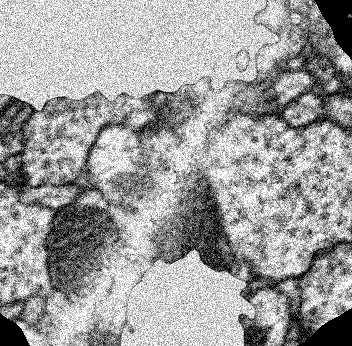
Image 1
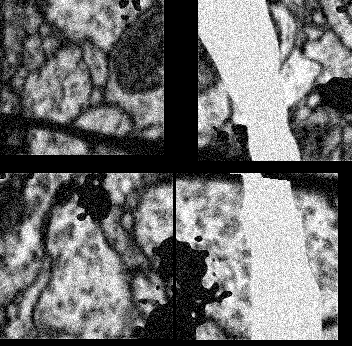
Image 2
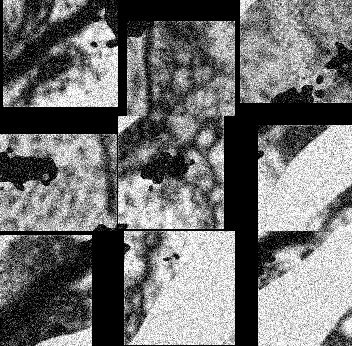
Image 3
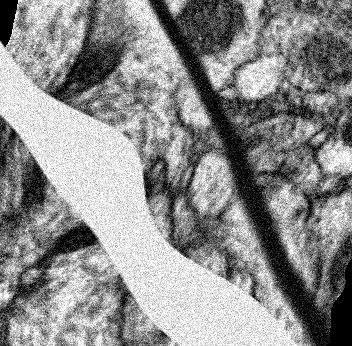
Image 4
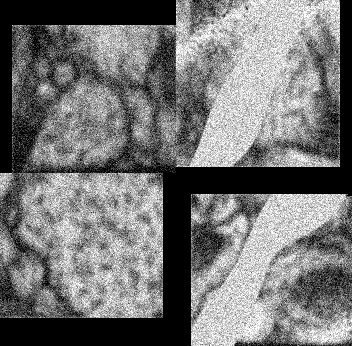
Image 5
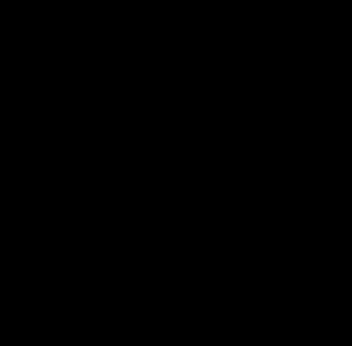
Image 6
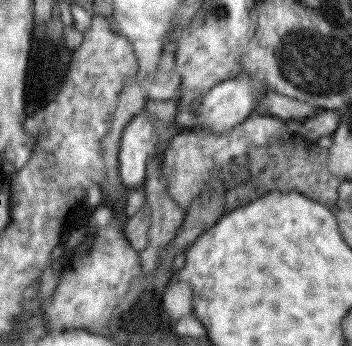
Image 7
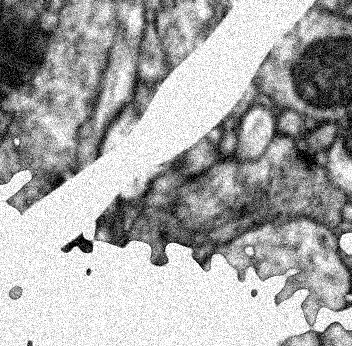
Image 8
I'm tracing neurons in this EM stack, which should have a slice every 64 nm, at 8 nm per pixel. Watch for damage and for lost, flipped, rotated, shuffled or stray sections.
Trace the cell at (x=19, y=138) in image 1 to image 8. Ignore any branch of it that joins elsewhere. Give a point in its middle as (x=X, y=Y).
(x=49, y=21)

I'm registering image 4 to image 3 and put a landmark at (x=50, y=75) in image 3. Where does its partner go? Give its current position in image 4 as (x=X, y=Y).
(x=75, y=246)

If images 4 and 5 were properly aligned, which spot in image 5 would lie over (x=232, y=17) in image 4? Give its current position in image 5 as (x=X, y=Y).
(x=220, y=245)

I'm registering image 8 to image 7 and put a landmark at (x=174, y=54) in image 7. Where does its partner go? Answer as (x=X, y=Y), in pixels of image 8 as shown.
(x=154, y=24)

